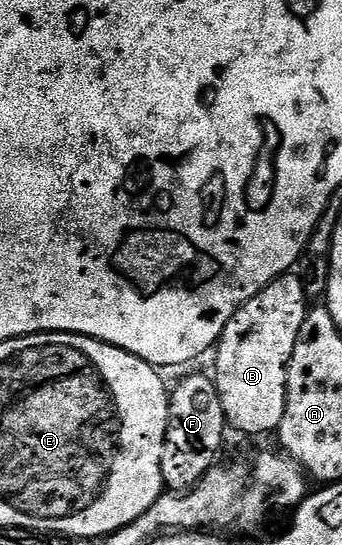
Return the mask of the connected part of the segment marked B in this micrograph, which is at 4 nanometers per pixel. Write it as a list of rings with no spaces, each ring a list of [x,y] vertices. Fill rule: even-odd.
[[[285,274],[279,276],[273,284],[268,284],[254,298],[250,298],[250,302],[241,306],[232,315],[230,322],[226,322],[226,330],[222,330],[220,342],[214,349],[214,379],[229,429],[237,428],[248,436],[264,436],[267,432],[275,433],[279,429],[282,414],[286,410],[288,367],[292,361],[294,346],[298,342],[298,330],[302,330],[302,322],[309,307],[308,292],[304,289],[303,282],[296,274]]]

